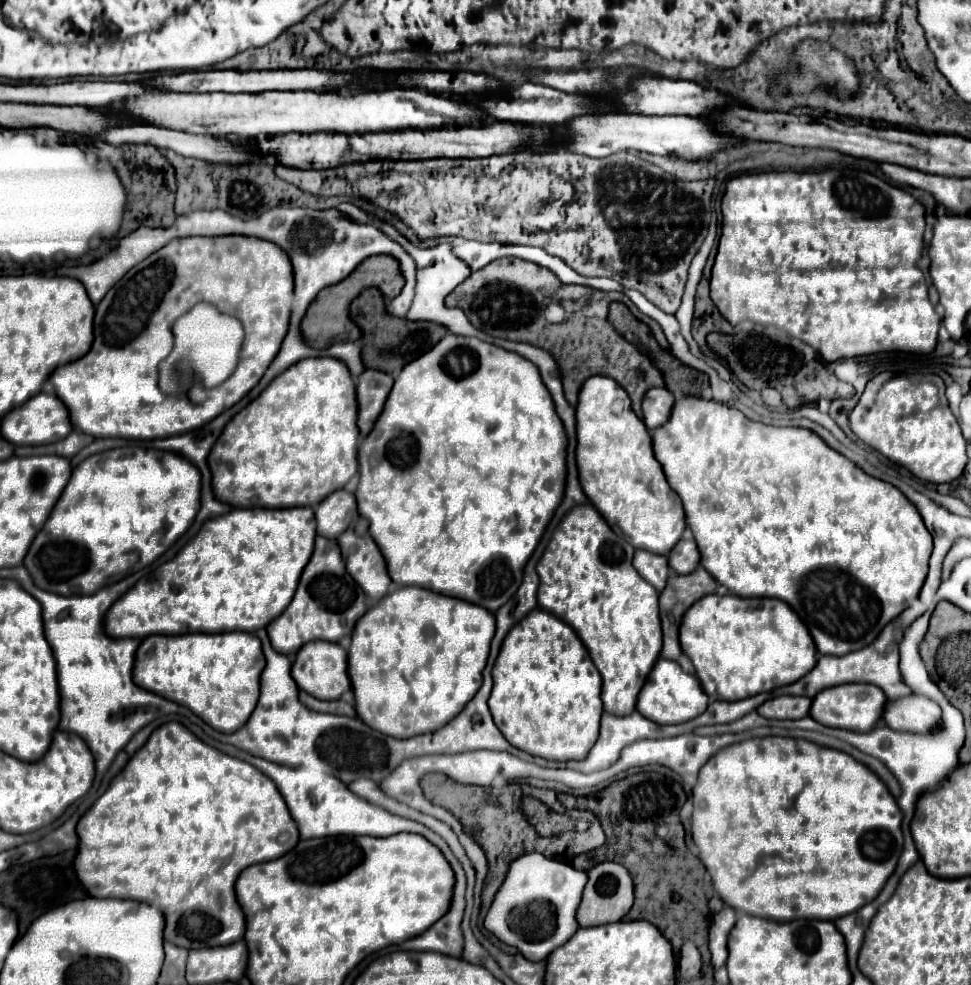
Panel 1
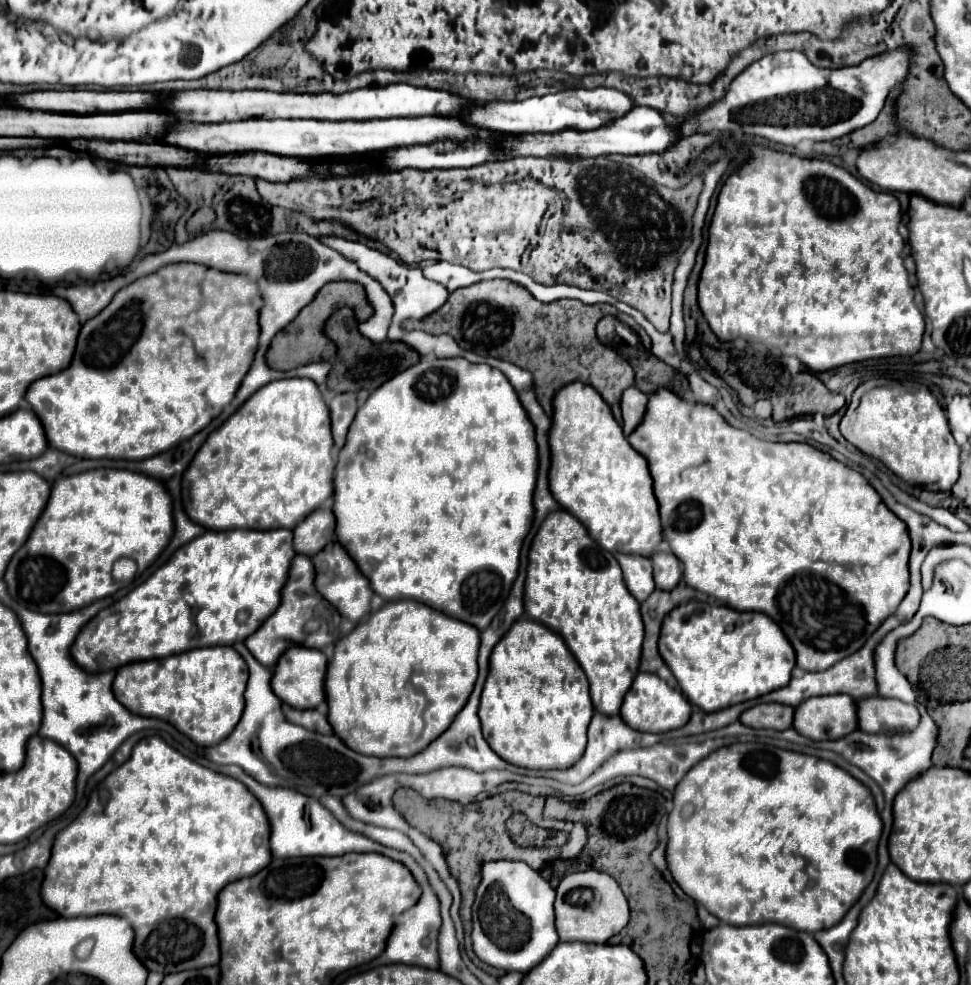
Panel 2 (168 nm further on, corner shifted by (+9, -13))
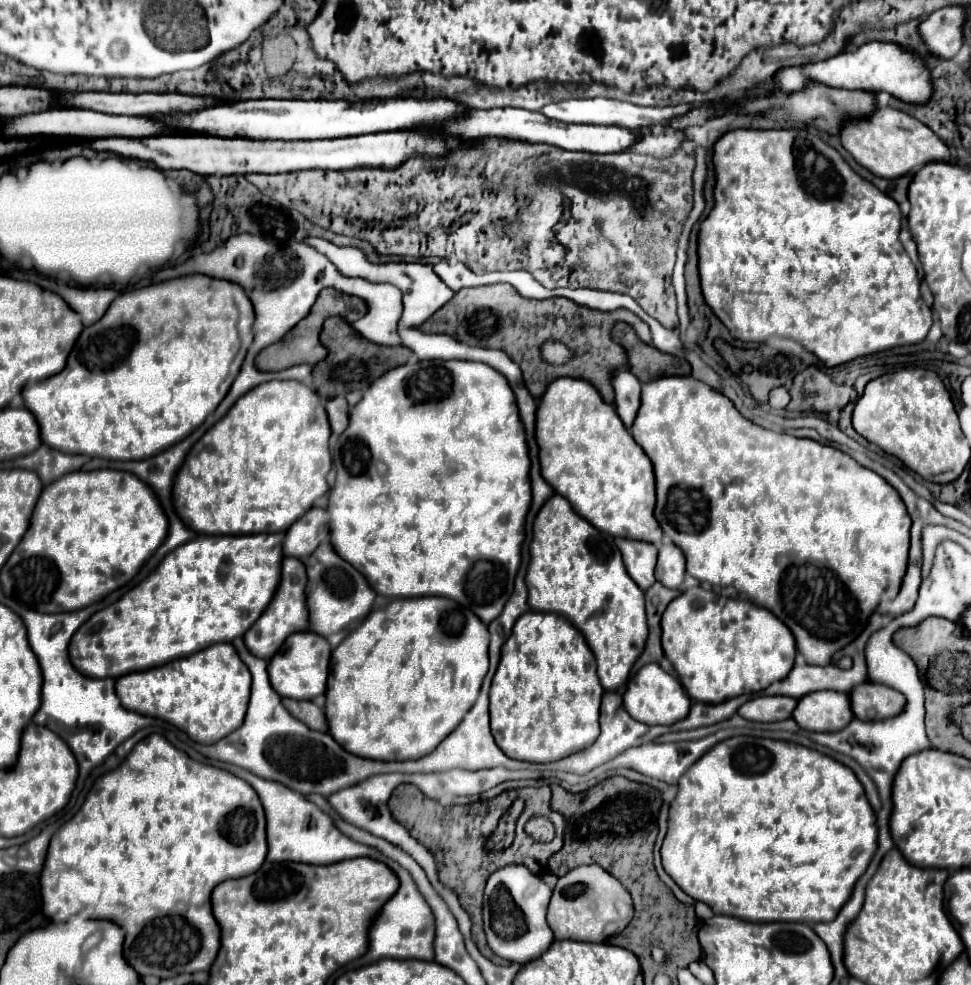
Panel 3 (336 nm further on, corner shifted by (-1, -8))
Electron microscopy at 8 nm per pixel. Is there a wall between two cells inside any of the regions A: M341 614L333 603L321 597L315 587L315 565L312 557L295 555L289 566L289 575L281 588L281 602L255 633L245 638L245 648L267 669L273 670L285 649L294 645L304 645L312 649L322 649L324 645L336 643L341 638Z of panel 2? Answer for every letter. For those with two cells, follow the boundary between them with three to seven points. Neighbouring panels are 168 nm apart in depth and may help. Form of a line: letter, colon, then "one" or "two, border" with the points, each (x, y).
A: one

